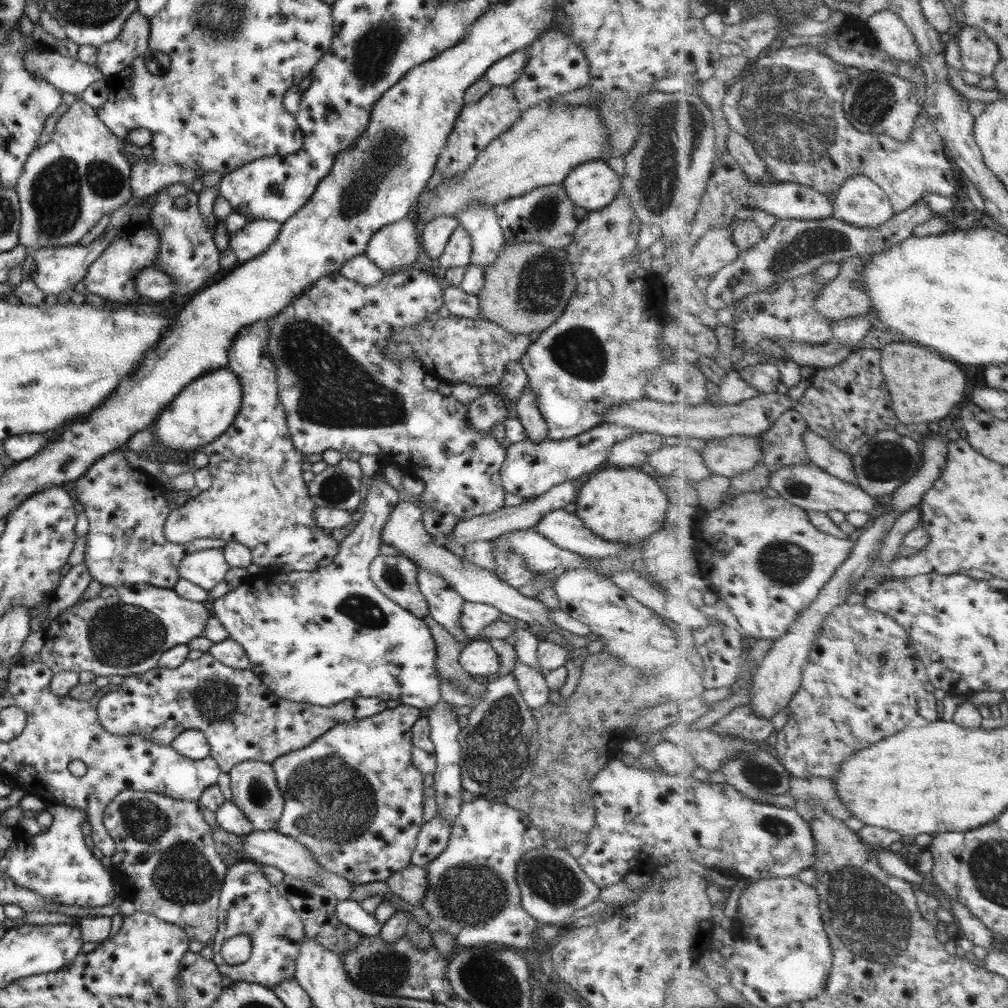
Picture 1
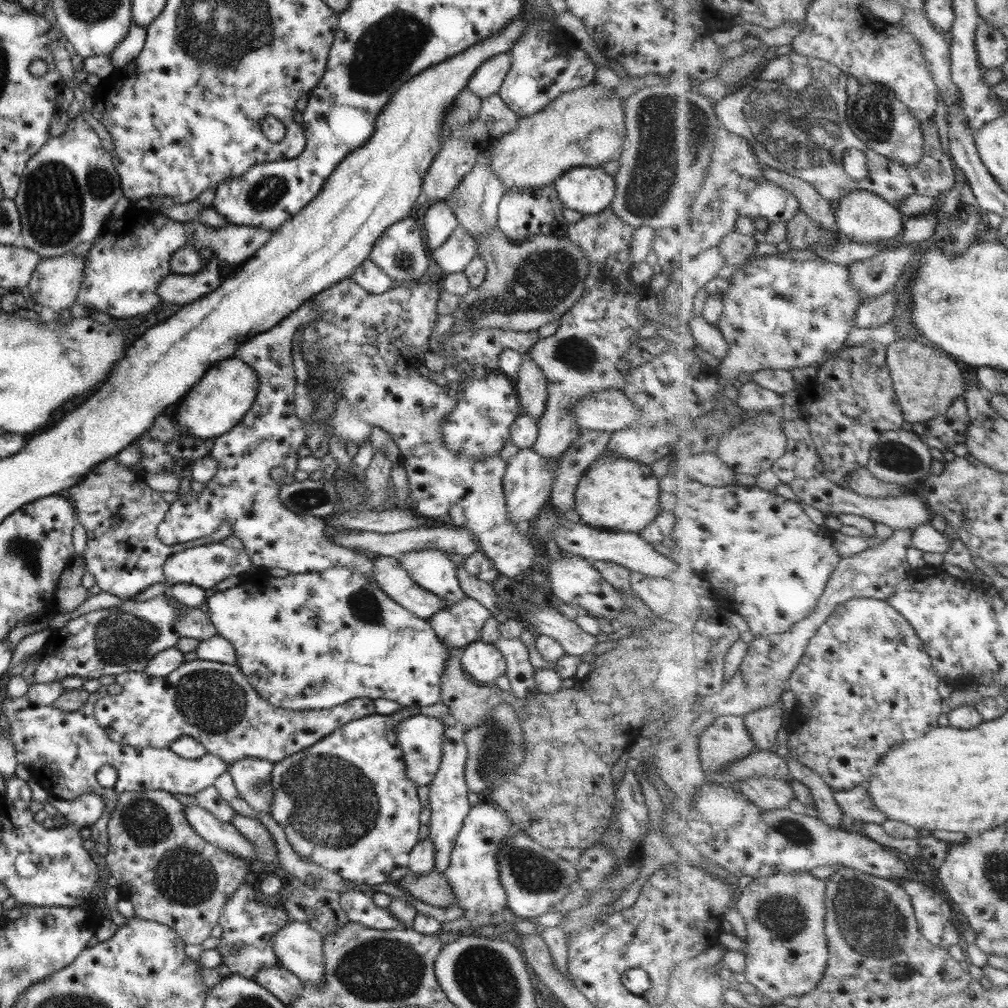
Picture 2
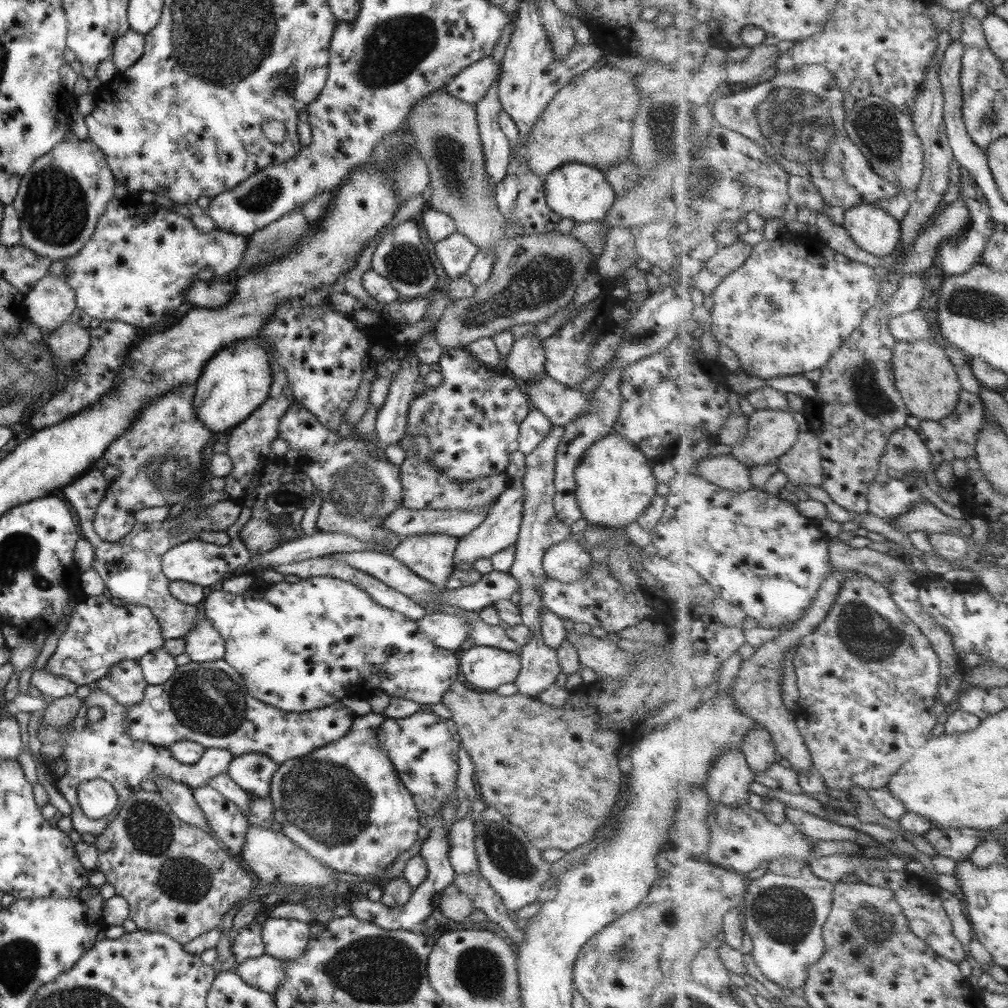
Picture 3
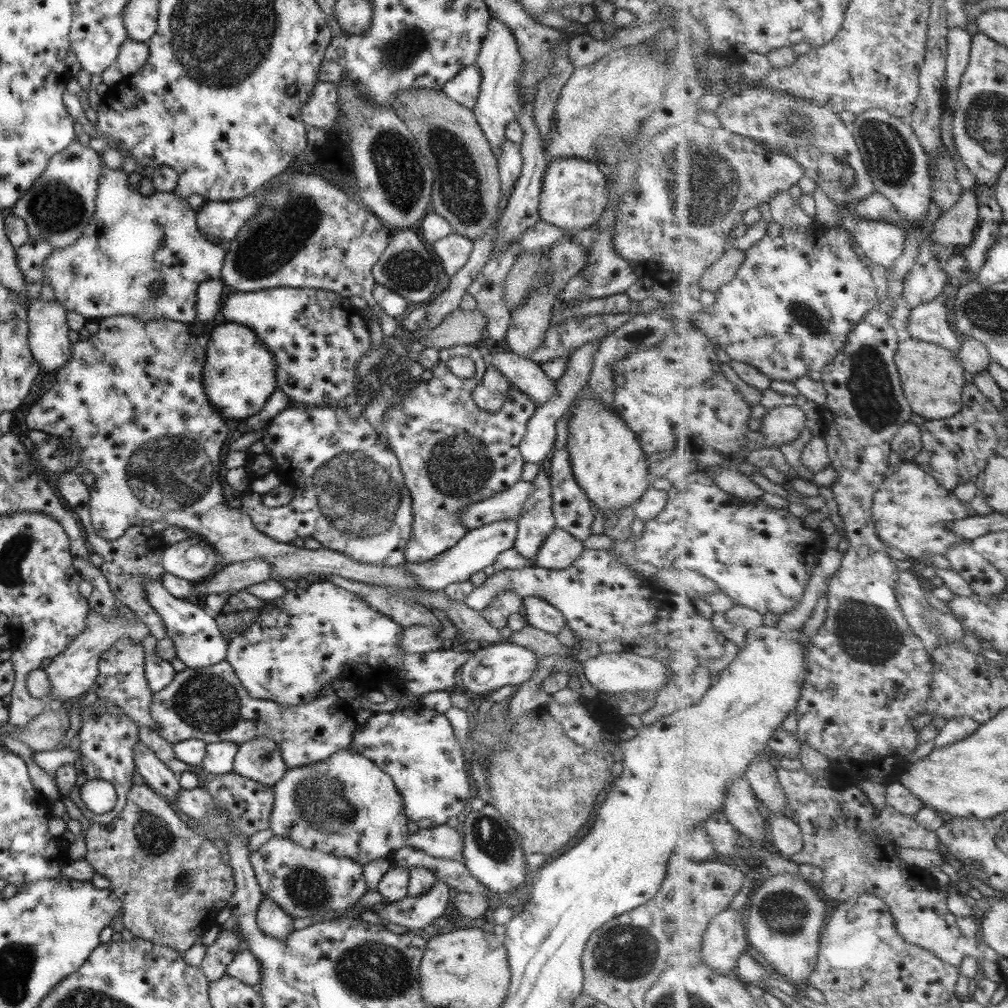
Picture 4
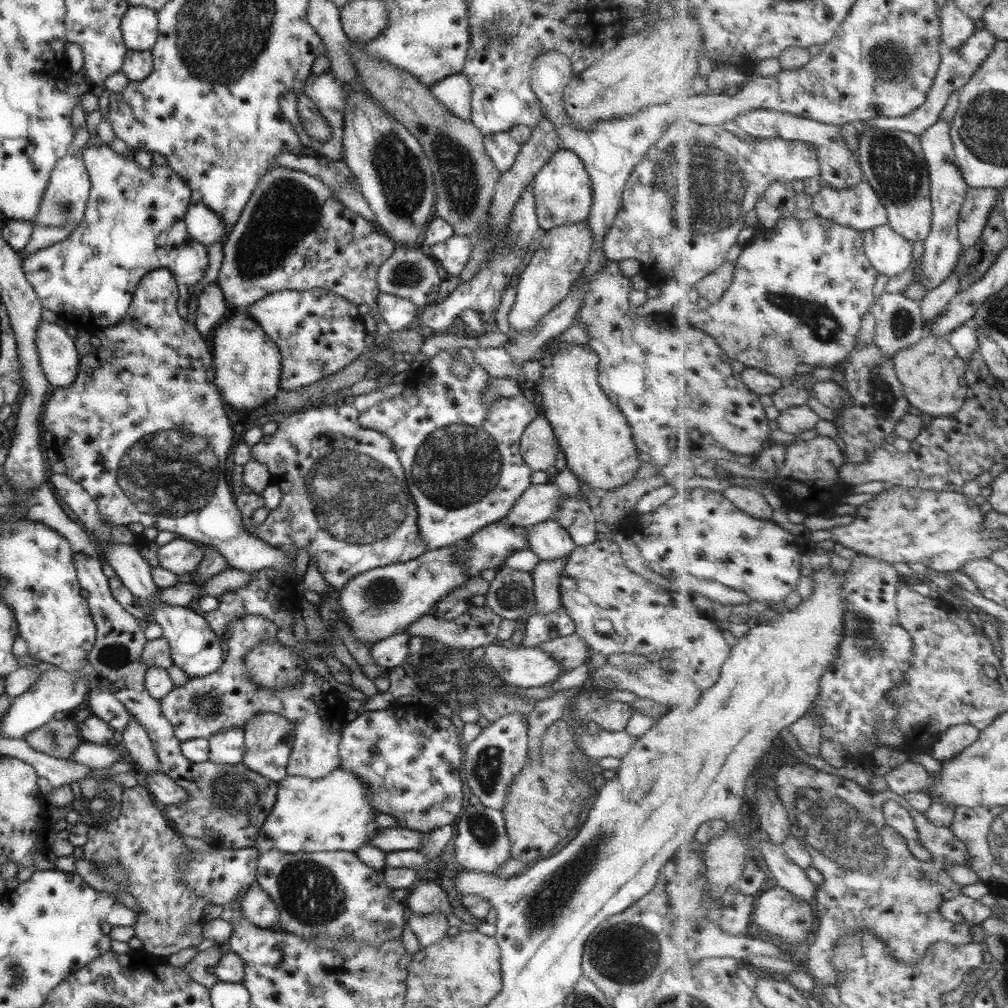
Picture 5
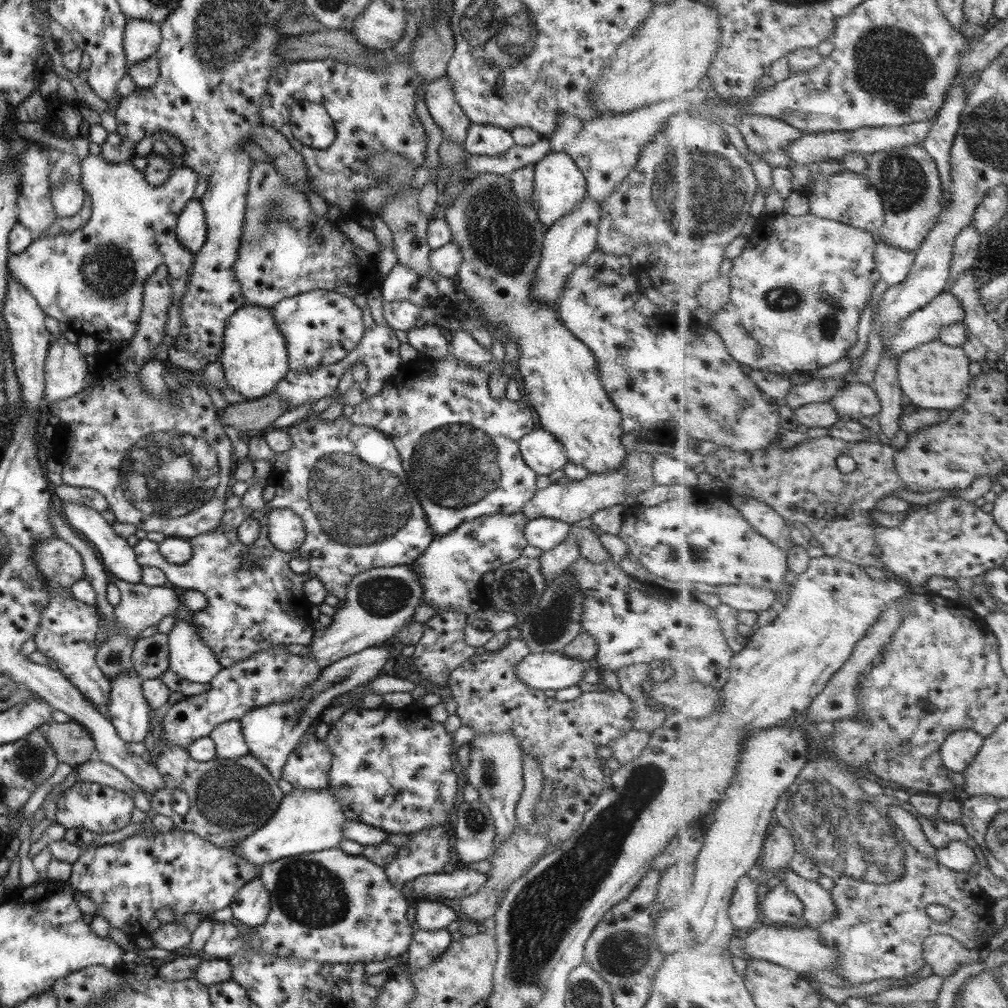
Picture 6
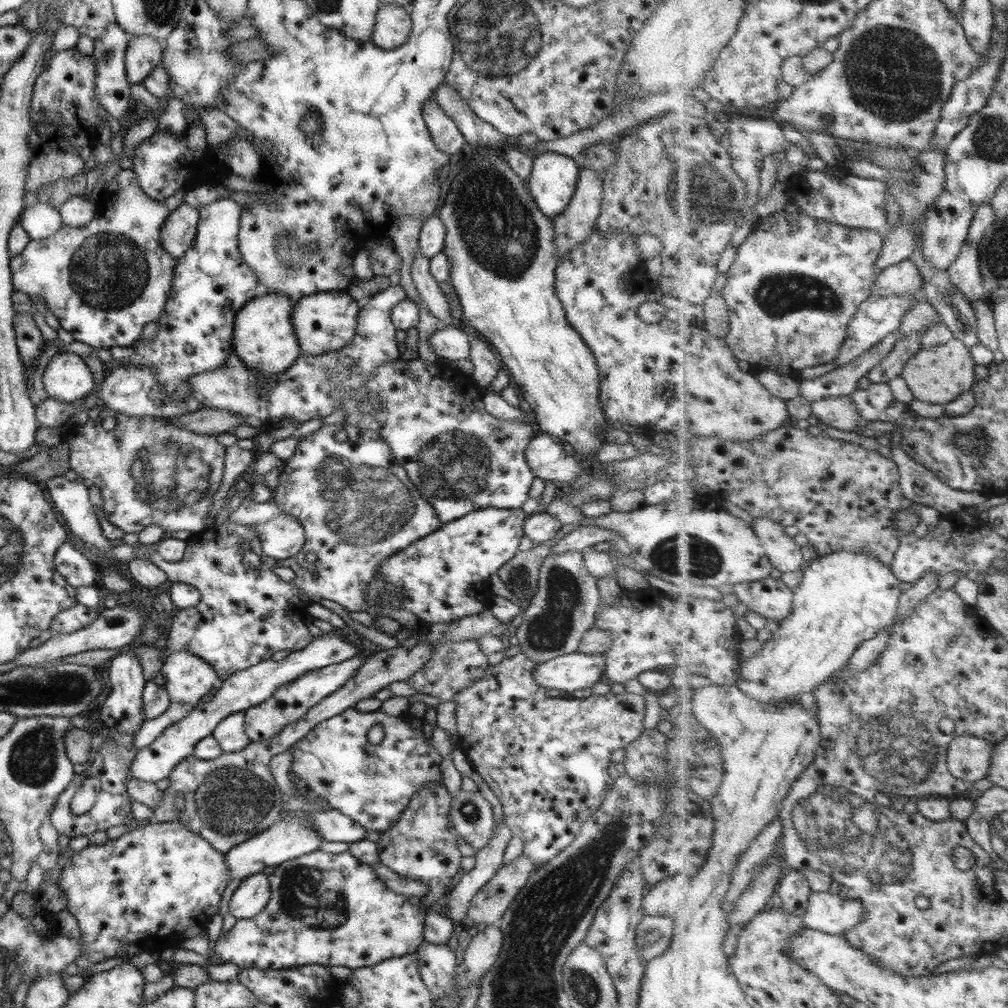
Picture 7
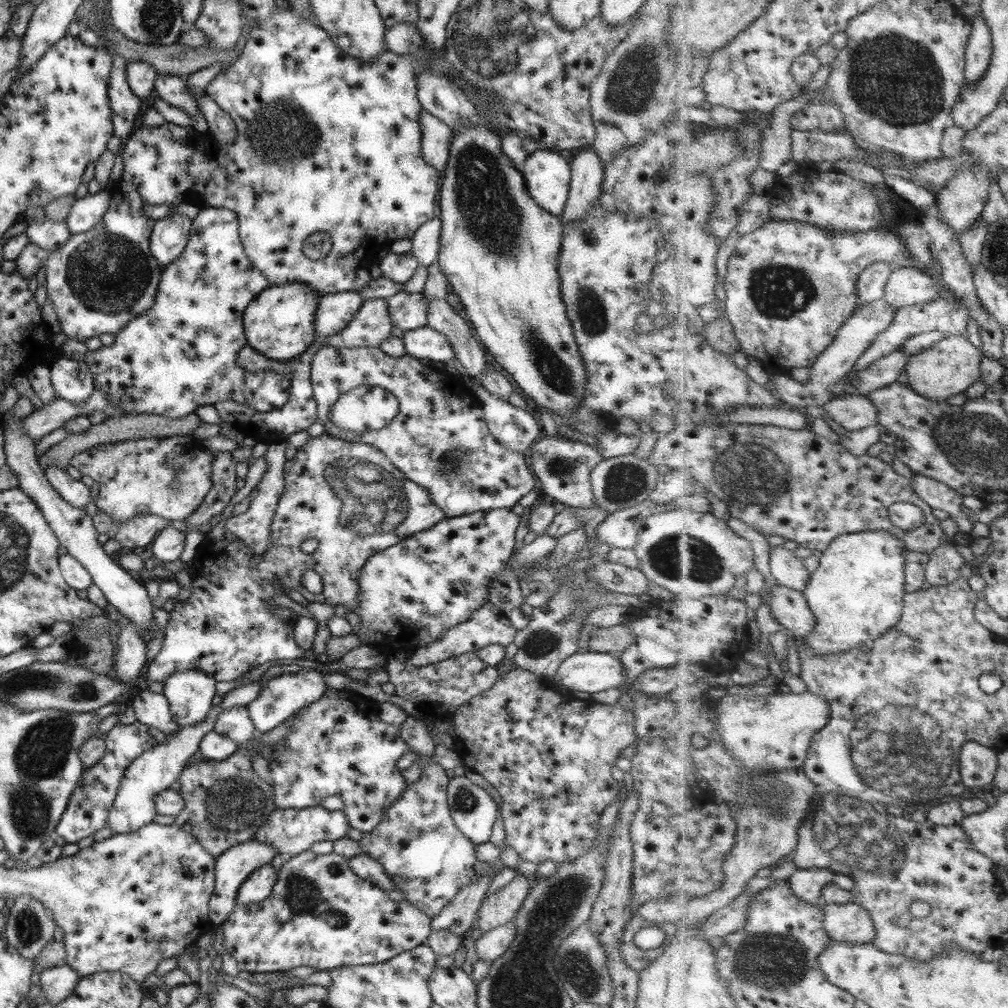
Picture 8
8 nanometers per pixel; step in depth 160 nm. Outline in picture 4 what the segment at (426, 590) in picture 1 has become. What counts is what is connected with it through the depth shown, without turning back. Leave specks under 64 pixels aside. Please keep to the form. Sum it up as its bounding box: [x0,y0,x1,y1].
[379,345,537,562]

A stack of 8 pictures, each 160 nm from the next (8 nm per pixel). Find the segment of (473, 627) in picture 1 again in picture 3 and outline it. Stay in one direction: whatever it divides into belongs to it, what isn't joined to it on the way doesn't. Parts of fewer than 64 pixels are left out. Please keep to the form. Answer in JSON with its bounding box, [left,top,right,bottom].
[416,611,467,652]

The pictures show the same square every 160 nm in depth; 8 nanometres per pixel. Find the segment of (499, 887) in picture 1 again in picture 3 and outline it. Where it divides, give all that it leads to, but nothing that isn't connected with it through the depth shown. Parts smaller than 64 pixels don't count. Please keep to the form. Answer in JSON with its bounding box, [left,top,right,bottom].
[446,817,477,873]

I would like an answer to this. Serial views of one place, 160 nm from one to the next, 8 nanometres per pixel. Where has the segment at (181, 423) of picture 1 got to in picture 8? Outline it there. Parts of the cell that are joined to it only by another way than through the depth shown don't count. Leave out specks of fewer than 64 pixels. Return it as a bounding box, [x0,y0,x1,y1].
[243,283,320,361]

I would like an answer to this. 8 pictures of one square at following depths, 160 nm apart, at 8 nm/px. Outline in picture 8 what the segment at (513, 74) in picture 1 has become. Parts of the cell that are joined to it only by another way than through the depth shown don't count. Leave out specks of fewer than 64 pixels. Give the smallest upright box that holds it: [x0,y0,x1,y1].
[418,110,452,174]

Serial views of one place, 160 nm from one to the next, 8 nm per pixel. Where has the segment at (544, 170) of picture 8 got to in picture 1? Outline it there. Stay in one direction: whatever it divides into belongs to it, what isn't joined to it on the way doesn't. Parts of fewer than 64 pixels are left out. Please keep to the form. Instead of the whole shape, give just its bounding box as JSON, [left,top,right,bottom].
[562,158,621,212]

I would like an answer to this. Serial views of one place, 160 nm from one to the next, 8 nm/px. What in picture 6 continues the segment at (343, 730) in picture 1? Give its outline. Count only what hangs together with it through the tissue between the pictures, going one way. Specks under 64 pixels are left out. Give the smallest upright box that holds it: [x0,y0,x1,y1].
[235,786,344,867]

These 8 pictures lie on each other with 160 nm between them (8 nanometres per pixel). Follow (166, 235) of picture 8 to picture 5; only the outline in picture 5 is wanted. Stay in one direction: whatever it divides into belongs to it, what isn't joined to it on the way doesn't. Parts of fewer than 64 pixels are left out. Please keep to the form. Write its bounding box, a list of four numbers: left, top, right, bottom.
[184,201,226,248]

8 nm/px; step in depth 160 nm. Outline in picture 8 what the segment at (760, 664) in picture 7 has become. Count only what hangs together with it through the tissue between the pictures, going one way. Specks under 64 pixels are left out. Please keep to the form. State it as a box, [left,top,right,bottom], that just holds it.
[803,531,906,655]

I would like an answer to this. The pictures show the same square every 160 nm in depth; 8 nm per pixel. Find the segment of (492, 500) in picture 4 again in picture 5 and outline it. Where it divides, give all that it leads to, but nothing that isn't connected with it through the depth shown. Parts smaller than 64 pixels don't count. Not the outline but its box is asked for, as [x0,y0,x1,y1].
[497,483,560,528]

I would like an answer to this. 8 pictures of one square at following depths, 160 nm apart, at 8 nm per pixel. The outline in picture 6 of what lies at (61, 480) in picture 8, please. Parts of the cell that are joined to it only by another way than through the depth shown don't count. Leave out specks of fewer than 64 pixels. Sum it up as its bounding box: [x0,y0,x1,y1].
[60,500,141,584]

